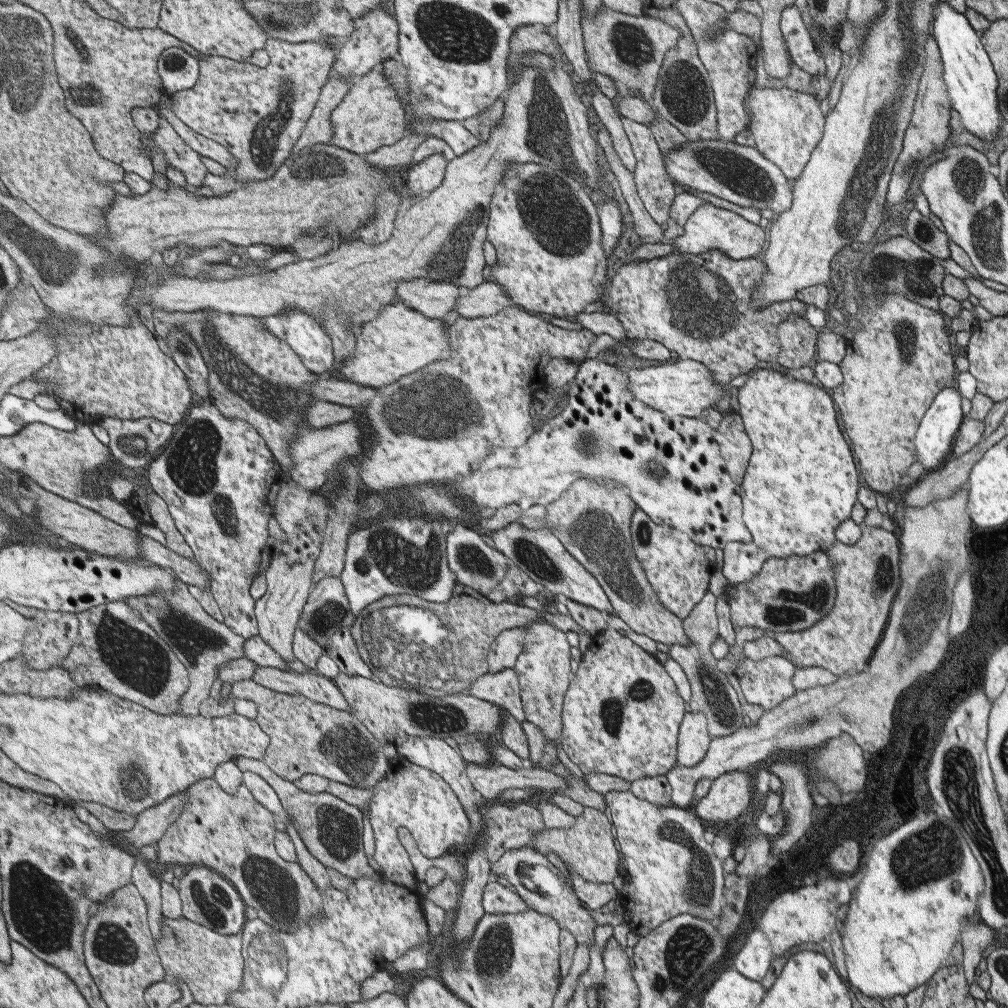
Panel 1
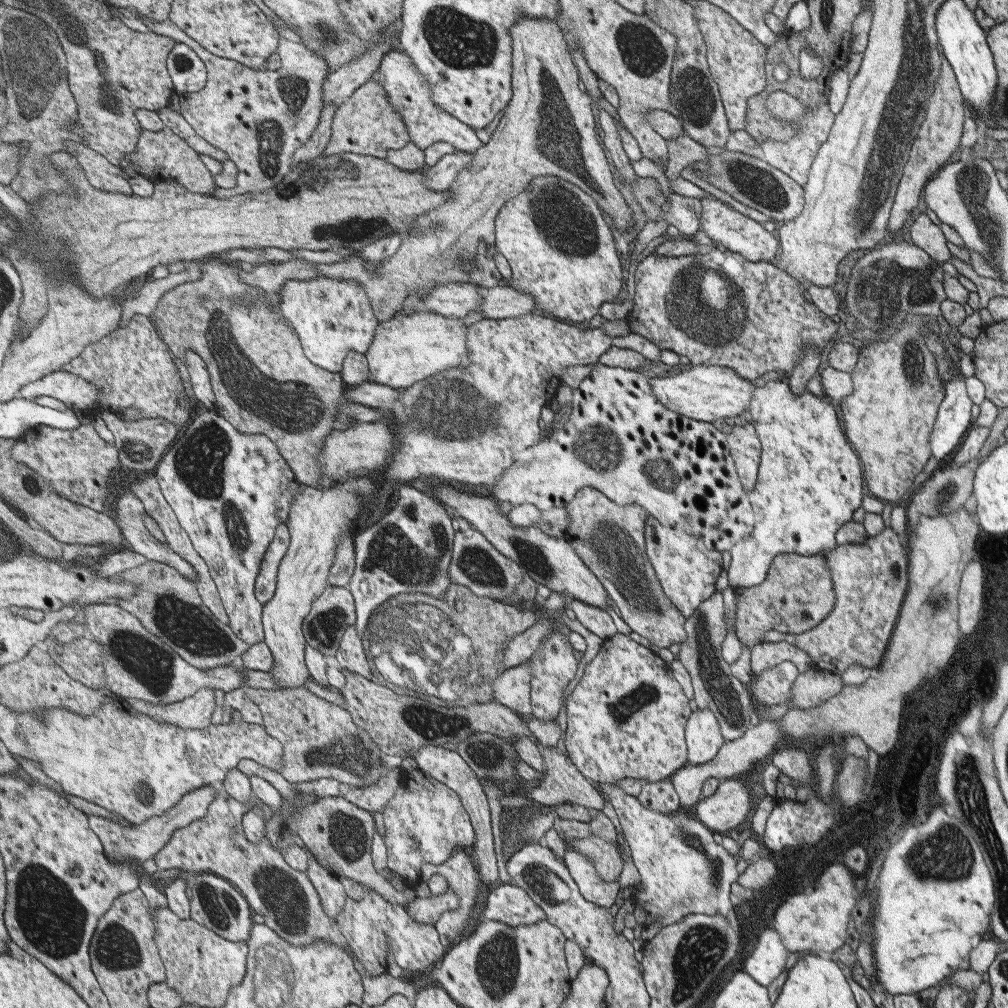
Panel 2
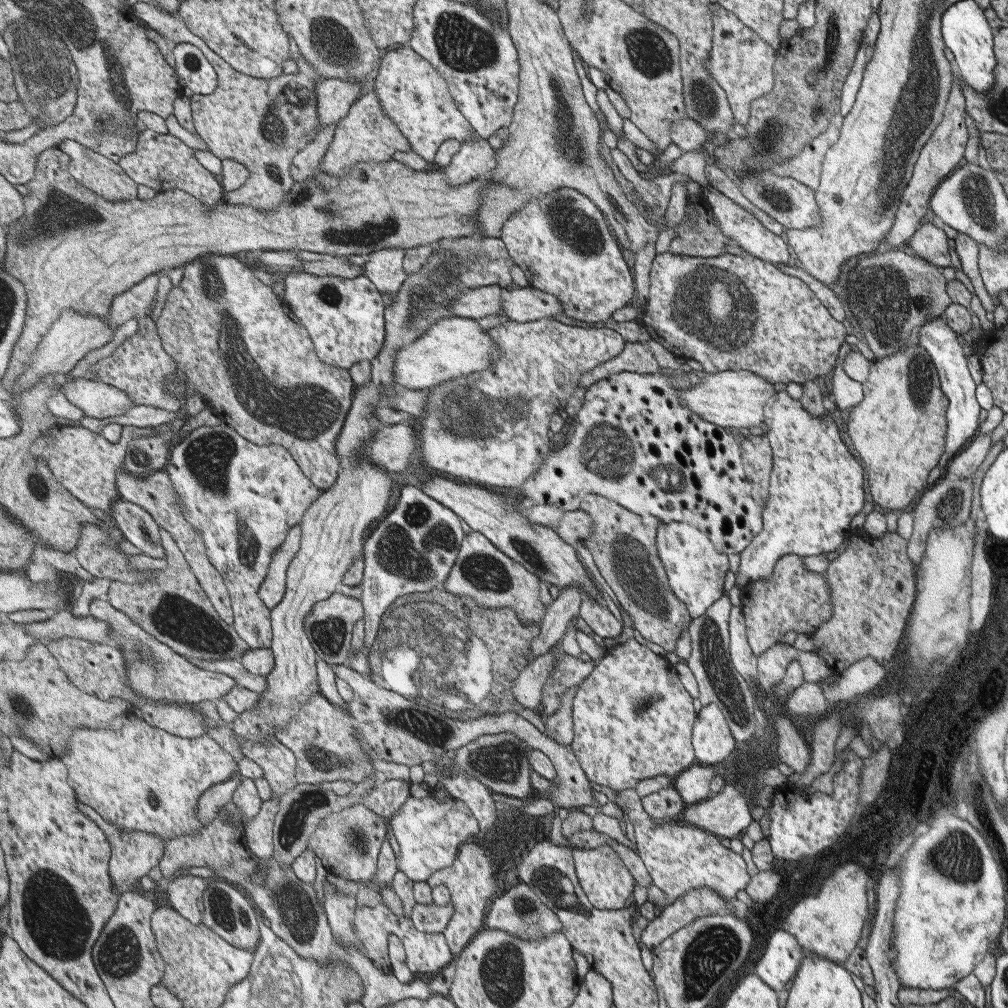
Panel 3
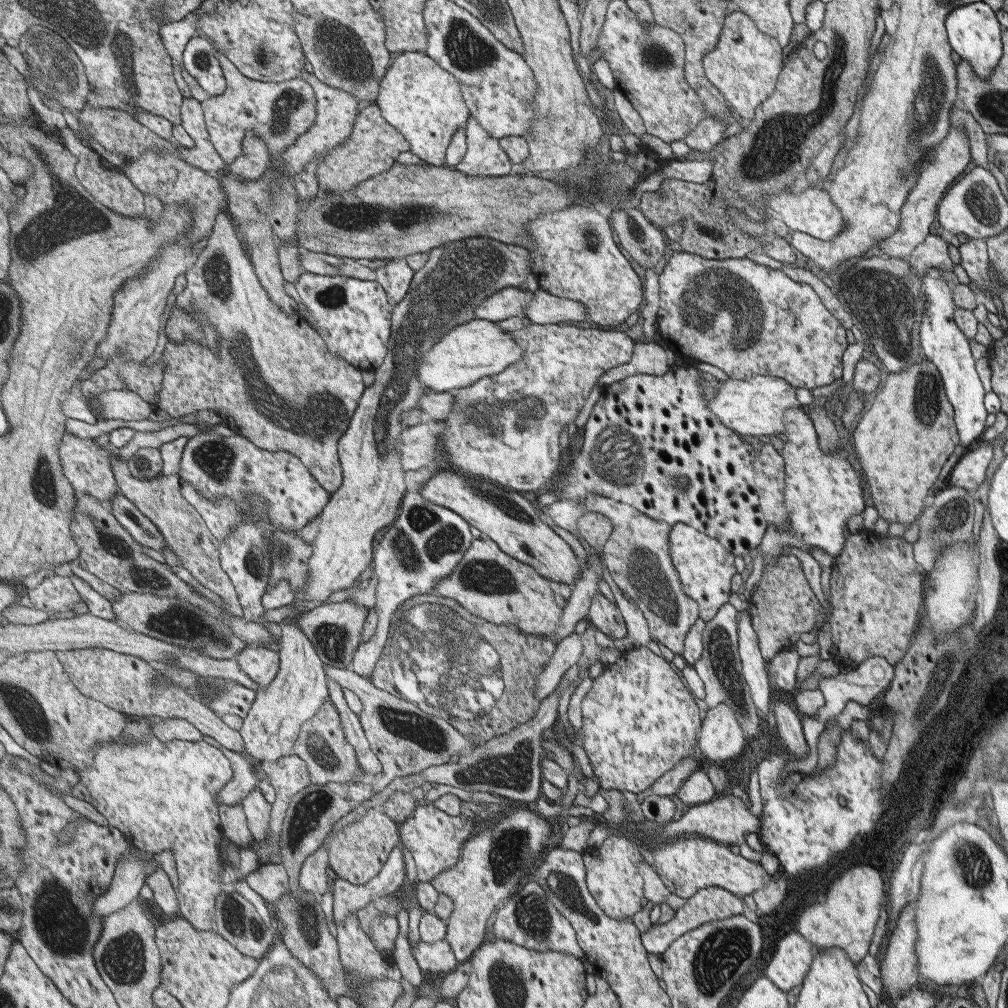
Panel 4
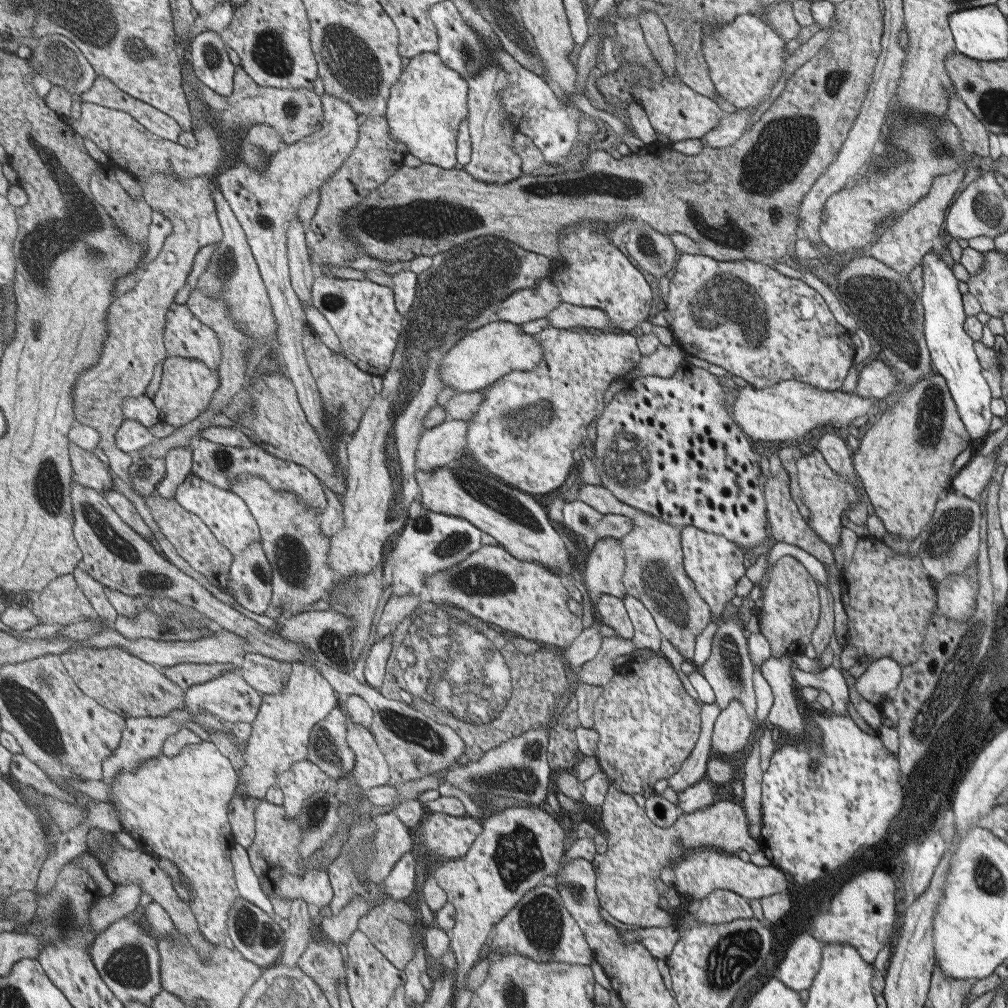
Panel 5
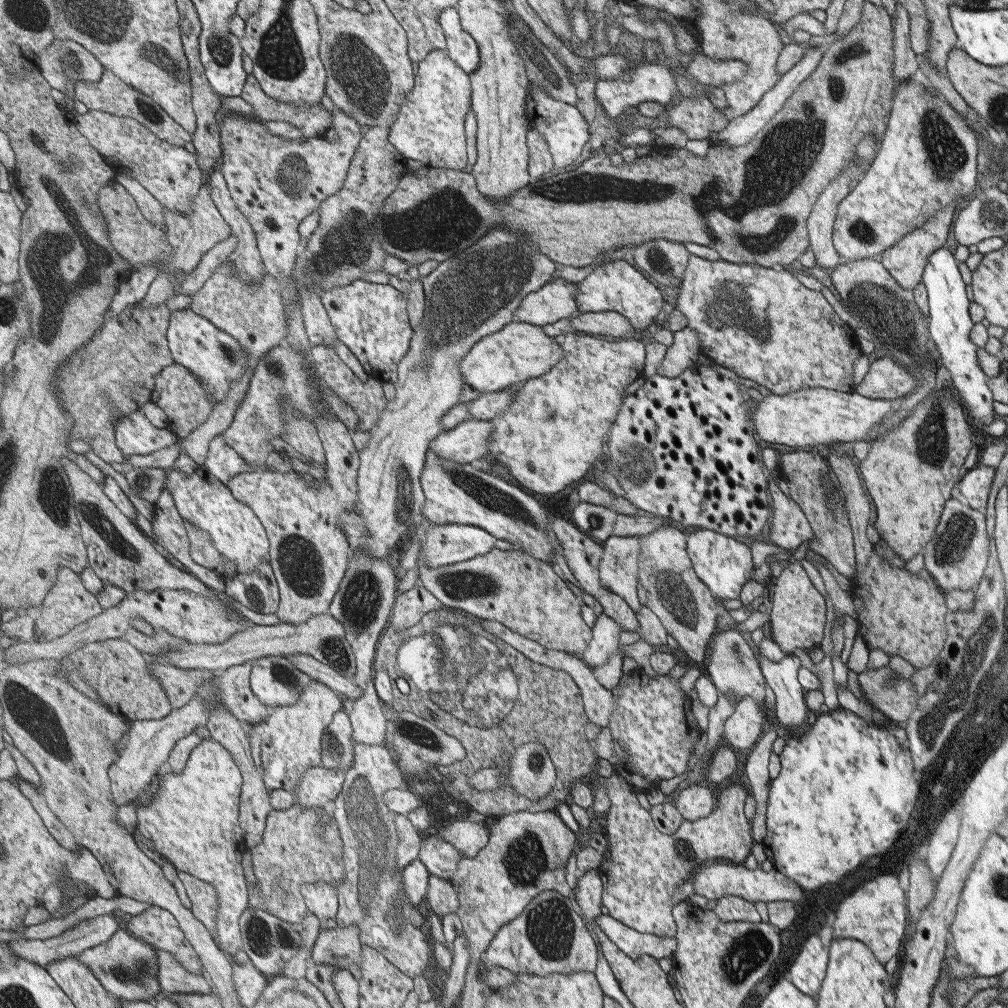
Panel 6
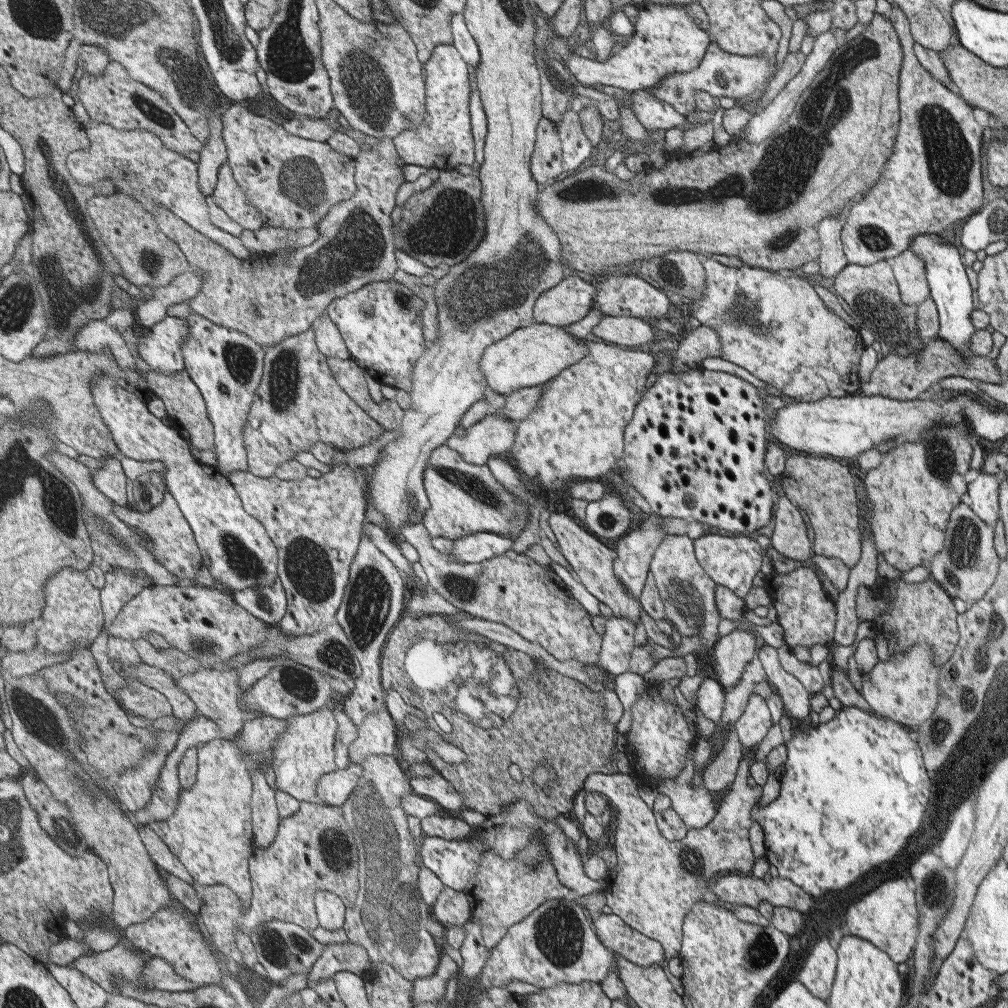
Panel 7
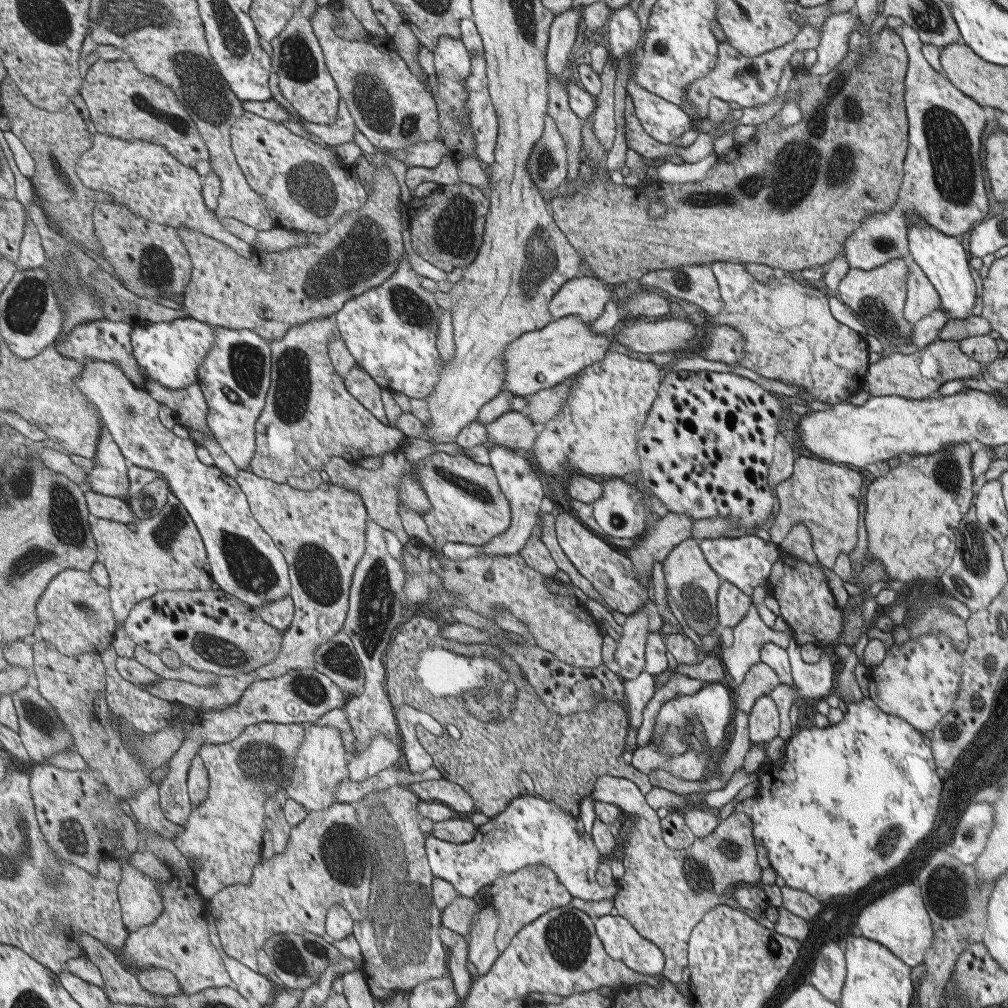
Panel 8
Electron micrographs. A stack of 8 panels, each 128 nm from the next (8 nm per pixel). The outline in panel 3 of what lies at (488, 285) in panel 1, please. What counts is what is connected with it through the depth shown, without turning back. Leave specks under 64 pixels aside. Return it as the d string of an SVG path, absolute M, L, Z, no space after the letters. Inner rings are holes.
M513 286L501 293L502 313L511 321L525 323L564 314L562 304L556 296L534 288Z

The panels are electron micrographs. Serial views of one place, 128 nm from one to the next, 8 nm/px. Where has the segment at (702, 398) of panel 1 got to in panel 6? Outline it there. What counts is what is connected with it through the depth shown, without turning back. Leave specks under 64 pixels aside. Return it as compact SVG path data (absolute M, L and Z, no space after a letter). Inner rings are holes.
M822 387L803 388L784 395L768 395L758 401L752 412L758 438L786 446L834 444L838 440L864 440L872 426L882 422L891 411L890 400L871 399L858 392L840 392Z

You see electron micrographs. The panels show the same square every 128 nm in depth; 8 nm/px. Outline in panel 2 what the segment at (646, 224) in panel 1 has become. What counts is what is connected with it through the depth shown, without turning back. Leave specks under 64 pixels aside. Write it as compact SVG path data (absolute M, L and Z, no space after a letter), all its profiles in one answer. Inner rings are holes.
M599 104L598 107L600 108L601 128L606 134L606 136L603 136L602 144L608 150L610 160L614 162L614 168L620 172L620 176L626 182L632 185L636 182L637 175L634 173L634 169L632 169L631 160L624 153L616 121Z

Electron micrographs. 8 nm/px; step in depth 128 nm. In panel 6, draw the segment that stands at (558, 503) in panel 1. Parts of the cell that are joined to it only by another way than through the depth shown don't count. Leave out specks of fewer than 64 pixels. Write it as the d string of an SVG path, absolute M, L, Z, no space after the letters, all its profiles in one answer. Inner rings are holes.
M586 482L578 489L580 501L584 503L602 505L603 508L608 508L610 511L622 515L634 516L637 508L632 505L627 499L611 494L604 486L598 482ZM662 526L640 539L638 555L638 583L648 592L647 607L658 616L666 633L679 644L679 648L696 662L706 660L714 644L714 636L722 632L723 606L714 598L706 582L698 576L689 556L686 532L677 527Z

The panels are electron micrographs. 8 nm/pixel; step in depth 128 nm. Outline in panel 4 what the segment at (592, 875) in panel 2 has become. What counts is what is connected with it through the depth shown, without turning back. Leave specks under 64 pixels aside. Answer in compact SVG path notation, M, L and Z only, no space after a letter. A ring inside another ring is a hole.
M600 787L599 793L609 804L603 816L615 833L610 834L600 848L582 852L582 858L589 892L614 919L633 918L646 905L644 879L638 873L638 865L644 861L639 845L648 848L654 856L652 866L664 886L682 898L693 897L698 890L708 887L724 888L742 898L774 879L759 863L730 852L729 846L746 843L746 836L759 830L759 817L752 814L746 799L725 792L711 801L689 806L676 822L654 825L630 818L630 806L622 792Z

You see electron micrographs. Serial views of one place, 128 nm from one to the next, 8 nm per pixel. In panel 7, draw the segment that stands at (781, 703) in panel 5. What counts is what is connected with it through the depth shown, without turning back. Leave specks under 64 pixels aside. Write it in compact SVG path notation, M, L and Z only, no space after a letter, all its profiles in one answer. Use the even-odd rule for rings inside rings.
M764 644L757 649L757 656L766 670L767 682L774 684L782 702L786 714L792 718L806 718L811 711L810 694L803 684L788 672L778 658L778 650L773 646Z

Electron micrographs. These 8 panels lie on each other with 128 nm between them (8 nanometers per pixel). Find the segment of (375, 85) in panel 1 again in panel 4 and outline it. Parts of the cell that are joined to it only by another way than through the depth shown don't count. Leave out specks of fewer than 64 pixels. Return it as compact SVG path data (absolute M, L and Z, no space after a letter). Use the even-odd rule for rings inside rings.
M376 102L358 111L354 123L354 133L332 151L325 162L318 166L318 183L322 193L344 193L354 189L354 185L387 171L397 162L400 152L408 152L411 145L403 134L384 117Z

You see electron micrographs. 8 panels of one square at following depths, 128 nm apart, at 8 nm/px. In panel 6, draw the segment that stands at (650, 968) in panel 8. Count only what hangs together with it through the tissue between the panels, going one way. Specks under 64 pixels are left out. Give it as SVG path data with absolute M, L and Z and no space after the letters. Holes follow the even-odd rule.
M602 914L595 920L606 936L618 945L622 952L633 957L634 960L638 960L642 955L654 957L656 960L672 959L677 949L675 937L660 937L654 933L638 932L610 915Z

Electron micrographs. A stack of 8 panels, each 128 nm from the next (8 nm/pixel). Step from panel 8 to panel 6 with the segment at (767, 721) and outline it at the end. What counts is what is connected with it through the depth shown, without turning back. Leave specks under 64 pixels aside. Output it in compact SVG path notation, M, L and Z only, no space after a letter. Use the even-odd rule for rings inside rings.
M745 696L736 703L734 713L724 721L724 732L722 743L730 748L750 748L756 744L756 741L762 736L762 724L766 720L763 705L756 702L752 697Z

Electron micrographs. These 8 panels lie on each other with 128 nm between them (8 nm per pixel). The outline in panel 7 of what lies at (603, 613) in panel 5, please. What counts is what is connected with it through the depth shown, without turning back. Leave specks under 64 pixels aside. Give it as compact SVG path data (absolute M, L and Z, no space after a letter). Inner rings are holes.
M564 513L552 514L548 522L550 528L554 531L554 535L556 535L558 549L570 564L570 567L576 572L586 590L593 594L599 602L603 602L608 608L612 608L614 617L628 618L628 620L634 620L636 624L640 623L640 611L643 611L641 603L626 590L626 586L614 574L613 563L617 558L616 552L607 548L598 540L598 537L586 529L580 528L570 516L566 516Z

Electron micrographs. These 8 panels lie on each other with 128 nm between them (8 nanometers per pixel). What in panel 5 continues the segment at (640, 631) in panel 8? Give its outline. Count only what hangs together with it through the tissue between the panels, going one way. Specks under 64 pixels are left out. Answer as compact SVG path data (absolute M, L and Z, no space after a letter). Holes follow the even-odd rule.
M594 621L590 628L586 628L586 631L574 639L574 643L570 643L568 647L562 650L563 658L572 670L579 669L586 662L596 657L601 650L603 637L600 635L599 629L599 624Z

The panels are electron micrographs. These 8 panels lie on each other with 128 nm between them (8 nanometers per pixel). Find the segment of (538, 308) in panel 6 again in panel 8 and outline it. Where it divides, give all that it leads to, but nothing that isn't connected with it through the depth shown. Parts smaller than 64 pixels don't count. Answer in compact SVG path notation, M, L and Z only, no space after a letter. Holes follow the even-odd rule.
M574 277L550 299L549 311L554 319L578 317L592 323L603 312L612 290L597 277Z

